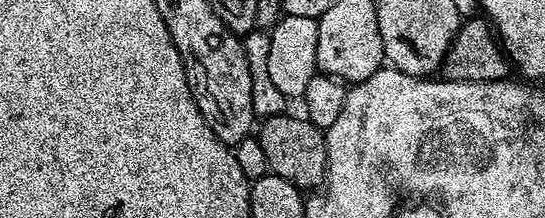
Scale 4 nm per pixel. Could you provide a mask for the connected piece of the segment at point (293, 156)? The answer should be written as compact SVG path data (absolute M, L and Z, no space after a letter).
M290 114L268 115L261 120L256 131L260 149L264 149L264 157L268 157L270 171L284 177L284 181L288 181L293 187L321 188L326 182L326 137L323 128L312 125L305 117L297 119Z

